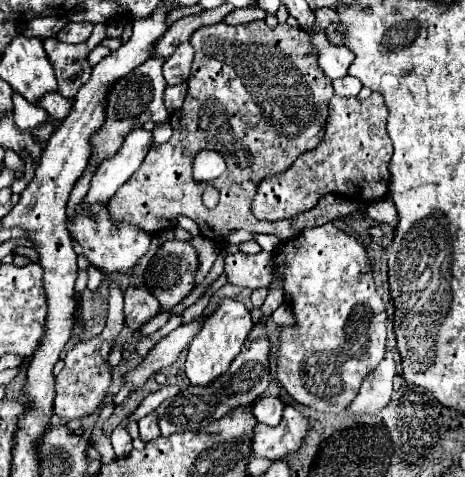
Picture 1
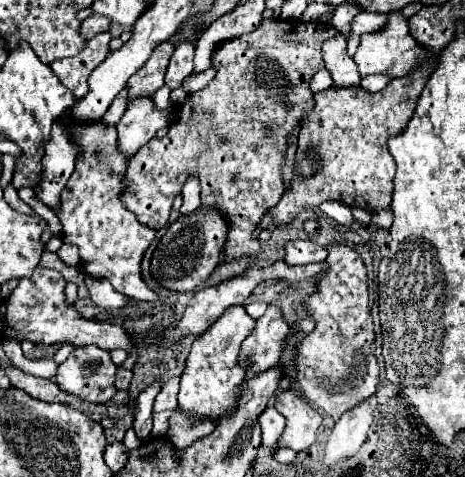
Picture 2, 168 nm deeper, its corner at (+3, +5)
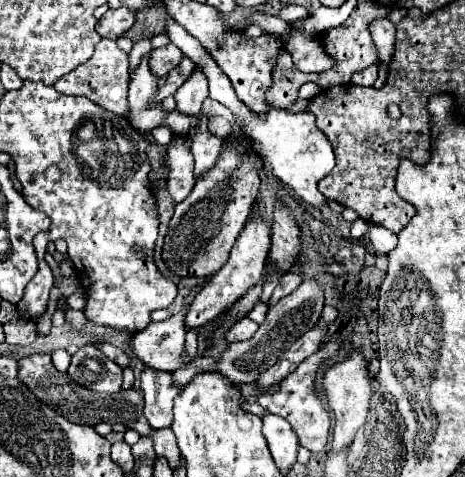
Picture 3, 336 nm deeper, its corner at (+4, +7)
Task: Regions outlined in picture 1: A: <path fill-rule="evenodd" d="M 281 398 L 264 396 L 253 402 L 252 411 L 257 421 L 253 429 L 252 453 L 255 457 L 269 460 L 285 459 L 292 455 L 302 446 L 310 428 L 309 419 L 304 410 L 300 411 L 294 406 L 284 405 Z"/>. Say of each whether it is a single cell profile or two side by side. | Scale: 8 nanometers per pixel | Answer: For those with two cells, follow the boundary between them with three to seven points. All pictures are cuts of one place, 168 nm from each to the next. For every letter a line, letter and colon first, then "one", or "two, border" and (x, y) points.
A: two, border (285, 406), (282, 409), (282, 416), (278, 424), (270, 426), (264, 423), (257, 423)

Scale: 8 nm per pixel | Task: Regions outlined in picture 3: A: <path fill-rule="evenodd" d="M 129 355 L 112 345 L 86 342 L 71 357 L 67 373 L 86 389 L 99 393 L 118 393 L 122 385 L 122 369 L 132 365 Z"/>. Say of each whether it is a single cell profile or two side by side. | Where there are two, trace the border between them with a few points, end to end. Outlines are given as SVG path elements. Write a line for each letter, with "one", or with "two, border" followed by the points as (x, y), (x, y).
A: two, border (95, 344), (99, 350), (122, 368)

